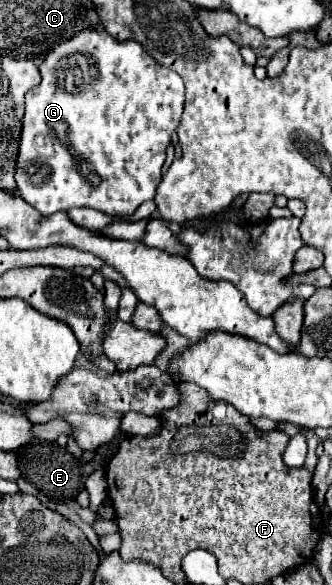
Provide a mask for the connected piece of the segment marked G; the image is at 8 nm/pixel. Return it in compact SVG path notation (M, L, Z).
M102 28L78 30L72 38L54 46L40 62L40 74L42 82L26 94L16 172L20 196L42 216L86 206L114 218L130 218L142 202L154 200L166 148L182 116L182 78L158 64L136 40L118 42Z

